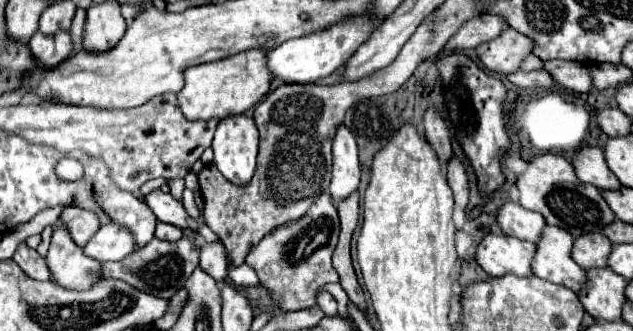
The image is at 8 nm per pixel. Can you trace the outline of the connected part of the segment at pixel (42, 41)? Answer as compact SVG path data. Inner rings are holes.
M40 30L30 38L28 42L32 54L48 68L56 66L58 62L66 60L68 54L74 50L74 42L72 42L72 34L70 30L58 30L52 36L42 34Z

